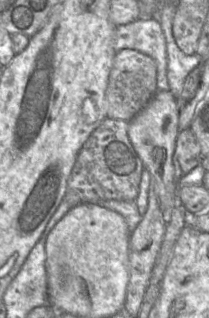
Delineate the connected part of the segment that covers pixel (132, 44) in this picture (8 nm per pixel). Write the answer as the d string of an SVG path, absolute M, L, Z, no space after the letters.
M157 16L116 26L114 47L116 51L135 49L153 58L157 65L158 90L170 91L166 39Z

